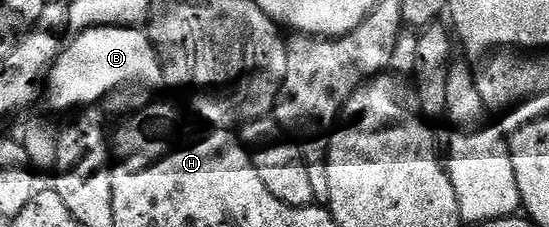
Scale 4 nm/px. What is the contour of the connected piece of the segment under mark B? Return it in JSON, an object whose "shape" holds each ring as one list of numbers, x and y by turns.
{"shape":[[89,27,76,36,73,44,62,50,61,56,53,62,47,80,47,99,57,111,73,111,76,107,89,107,101,103,113,95,117,107,125,107,132,99,141,99,152,91,162,90,161,62,148,34,137,27]]}

